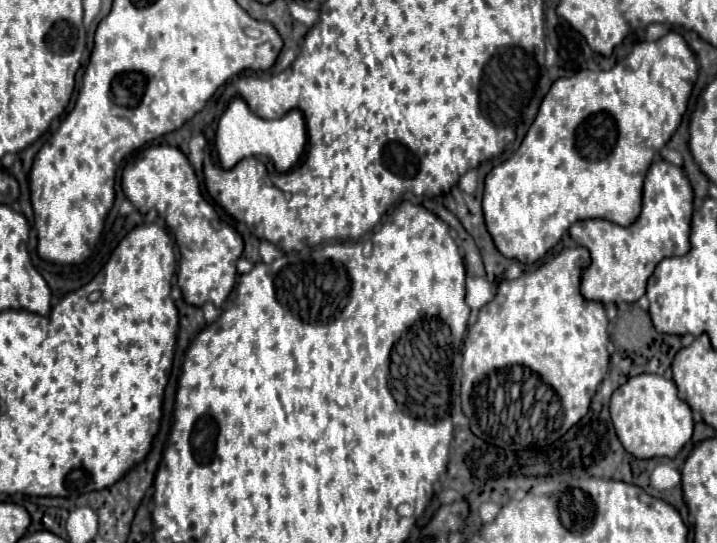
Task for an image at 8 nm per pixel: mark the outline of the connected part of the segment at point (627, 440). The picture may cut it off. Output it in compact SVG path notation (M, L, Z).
M639 374L635 378L629 378L623 386L619 386L611 398L611 420L615 426L615 432L623 444L623 448L633 454L635 458L655 458L655 456L667 456L675 458L681 448L691 440L693 436L693 412L677 396L677 386L673 380L665 380L659 374Z

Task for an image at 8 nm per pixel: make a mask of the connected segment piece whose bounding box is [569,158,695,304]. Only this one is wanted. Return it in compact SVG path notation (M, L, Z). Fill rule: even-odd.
M657 158L643 186L643 210L635 224L623 228L609 220L583 220L571 226L569 234L591 252L591 266L583 272L581 294L587 300L601 304L633 304L647 290L647 278L651 278L655 266L667 256L687 254L691 242L687 242L687 230L691 230L693 188L681 168Z

